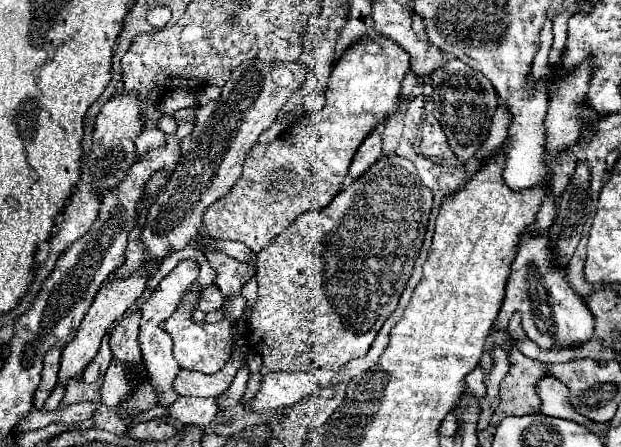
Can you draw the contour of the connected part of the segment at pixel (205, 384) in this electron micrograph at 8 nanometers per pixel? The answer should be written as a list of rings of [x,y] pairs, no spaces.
[[[233,346],[233,354],[231,360],[225,364],[223,370],[219,370],[217,374],[205,376],[199,372],[191,372],[191,370],[181,370],[181,374],[177,374],[177,378],[173,380],[173,390],[179,396],[194,397],[218,397],[229,388],[229,384],[233,382],[235,374],[239,372],[239,368],[245,364],[245,356],[241,354],[239,346]]]

